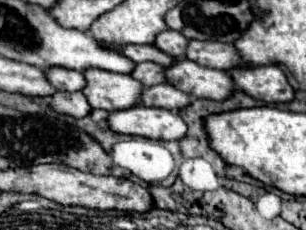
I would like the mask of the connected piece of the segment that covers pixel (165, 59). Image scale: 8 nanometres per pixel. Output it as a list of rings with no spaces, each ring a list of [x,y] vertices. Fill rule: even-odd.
[[[122,45],[120,47],[120,53],[128,59],[132,59],[134,63],[140,63],[140,61],[154,61],[162,67],[174,63],[174,57],[158,51],[154,45]]]

